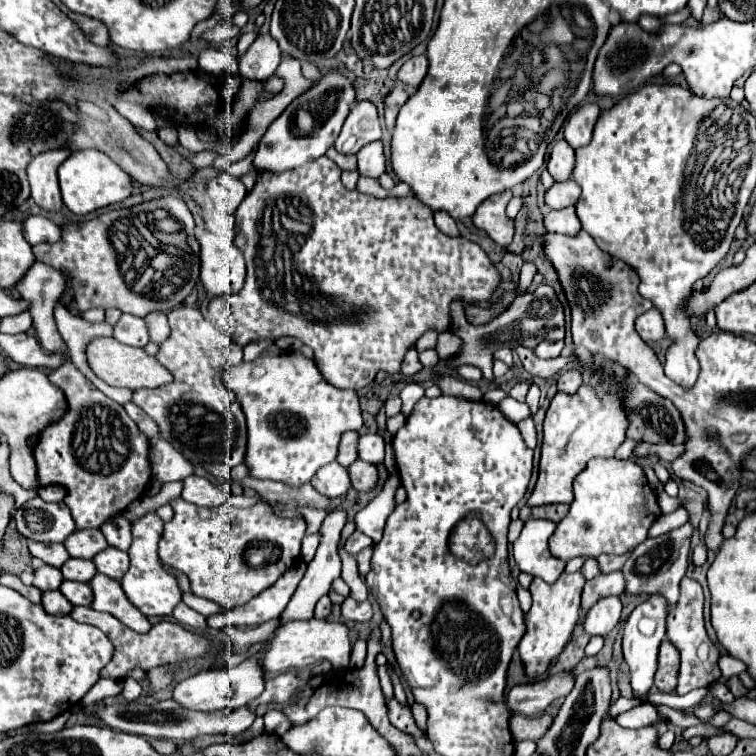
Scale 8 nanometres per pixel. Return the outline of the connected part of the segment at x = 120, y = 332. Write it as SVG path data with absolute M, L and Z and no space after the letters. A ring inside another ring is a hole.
M121 315L119 323L115 325L115 333L113 337L125 345L133 345L133 347L145 347L149 343L149 331L143 319L135 317L135 315Z

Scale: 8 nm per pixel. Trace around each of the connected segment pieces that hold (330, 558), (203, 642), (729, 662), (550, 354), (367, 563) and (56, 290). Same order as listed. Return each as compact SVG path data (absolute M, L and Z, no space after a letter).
M337 509L337 511L329 511L321 529L319 529L319 537L321 537L321 543L317 547L317 553L313 557L313 561L307 565L307 571L305 571L305 577L301 579L295 595L291 597L287 609L281 613L281 623L285 621L293 621L293 619L311 619L313 617L313 609L317 605L317 601L329 593L329 587L331 587L331 581L337 579L341 575L341 559L337 555L337 545L339 545L339 535L341 535L341 529L345 527L347 523L347 511L345 509Z
M75 607L71 617L77 623L87 623L87 625L95 625L99 627L109 641L113 643L115 651L113 651L113 659L101 669L101 677L111 677L111 679L123 679L127 675L129 669L133 667L141 667L143 671L149 671L153 667L159 665L167 665L167 663L175 663L175 661L185 661L185 659L193 659L193 657L201 657L209 651L209 641L197 633L191 633L187 629L183 629L177 623L171 621L161 621L155 623L149 633L139 635L133 629L129 629L127 625L123 625L121 621L117 621L111 613L97 613L91 607Z
M723 655L723 657L719 659L718 665L721 667L721 673L723 673L723 677L725 677L725 679L727 679L727 677L731 677L731 675L739 675L739 673L747 671L743 661L737 661L735 657L729 657L729 655Z
M541 341L535 347L535 353L541 359L553 359L553 357L559 357L561 349L563 349L563 341Z
M371 545L371 547L365 547L365 549L357 555L361 577L365 577L365 575L369 573L369 569L371 569L371 553L373 553L373 545Z
M35 261L29 267L29 273L25 273L25 277L21 279L21 283L15 285L21 297L33 303L35 331L39 343L47 353L67 353L67 347L53 319L55 303L61 299L65 287L67 287L65 273L53 269L51 265L45 265L43 261Z

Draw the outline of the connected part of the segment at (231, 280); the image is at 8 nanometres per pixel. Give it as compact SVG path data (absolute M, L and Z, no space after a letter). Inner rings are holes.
M209 231L199 235L201 243L201 283L209 295L231 295L245 283L245 261L233 241L225 241Z

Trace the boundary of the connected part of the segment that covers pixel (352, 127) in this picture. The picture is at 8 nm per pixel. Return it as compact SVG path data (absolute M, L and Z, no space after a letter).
M369 101L355 103L343 123L343 129L335 141L339 153L357 153L363 145L381 139L381 125L377 109Z

